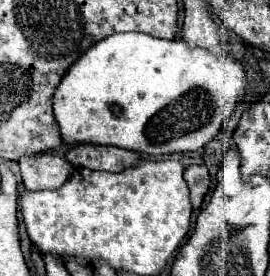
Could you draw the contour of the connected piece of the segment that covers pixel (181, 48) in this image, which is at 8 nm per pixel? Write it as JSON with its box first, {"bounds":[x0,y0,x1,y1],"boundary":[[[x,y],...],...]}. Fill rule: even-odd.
{"bounds":[53,32,245,154],"boundary":[[[127,32],[113,34],[89,48],[65,74],[53,96],[53,110],[61,136],[69,144],[113,144],[119,148],[145,152],[145,154],[171,154],[193,152],[213,140],[225,122],[231,120],[237,106],[245,100],[245,68],[225,52],[223,58],[213,52],[189,46],[185,40],[165,40],[143,34]]]}

